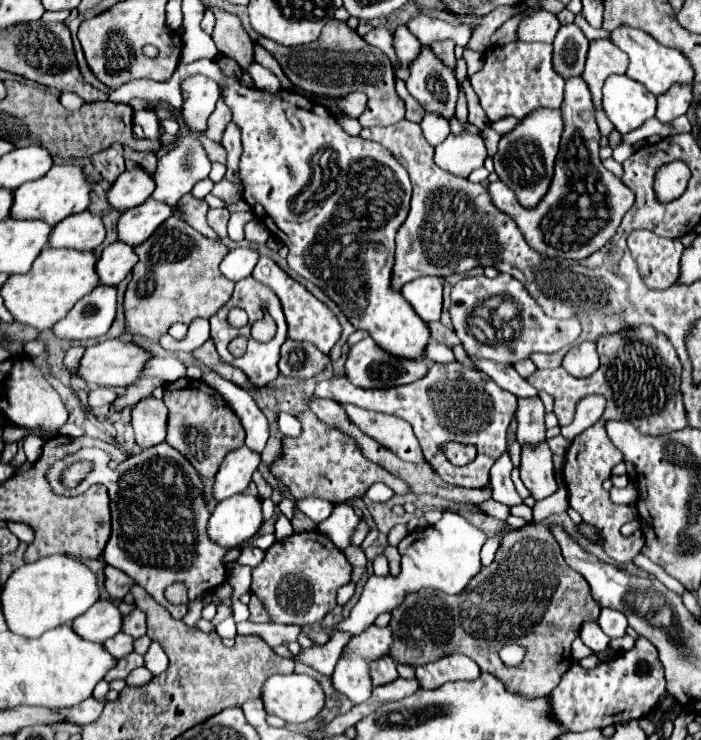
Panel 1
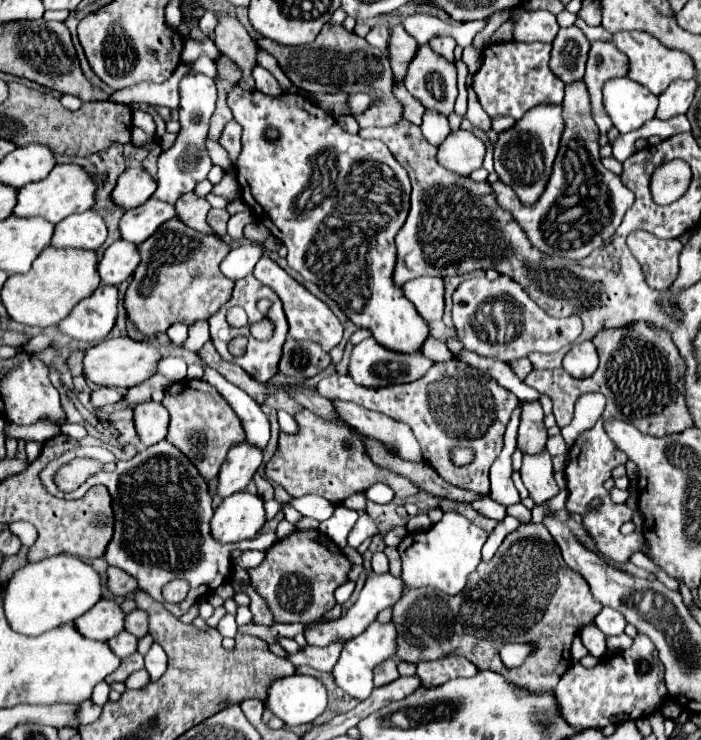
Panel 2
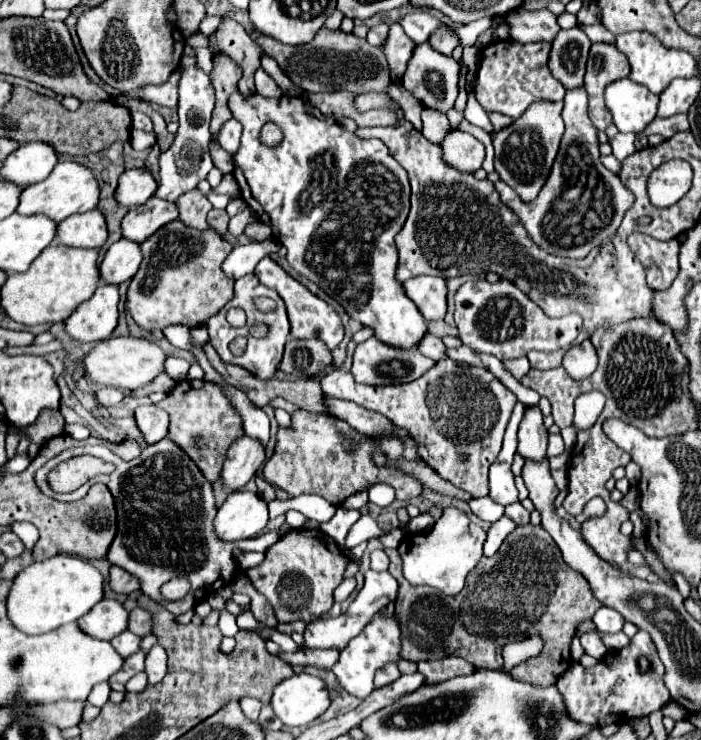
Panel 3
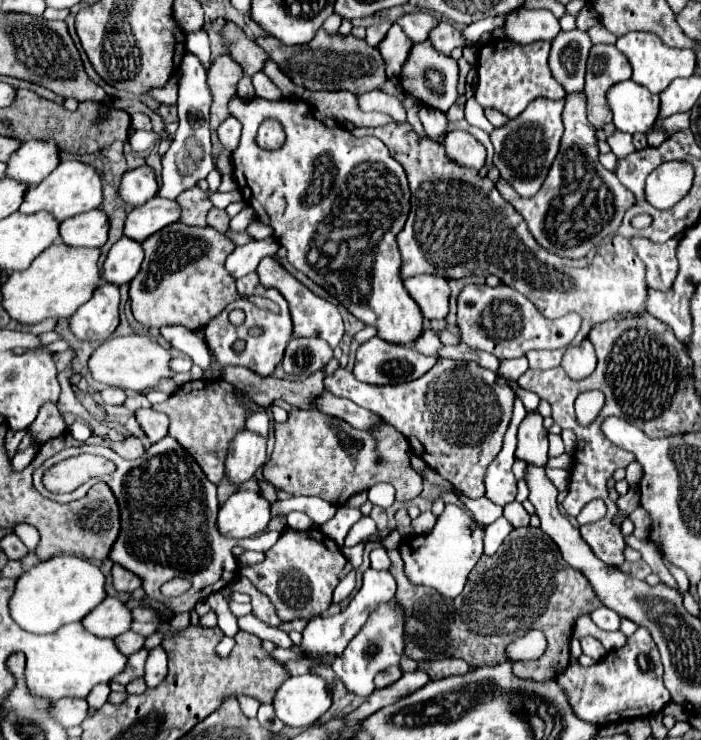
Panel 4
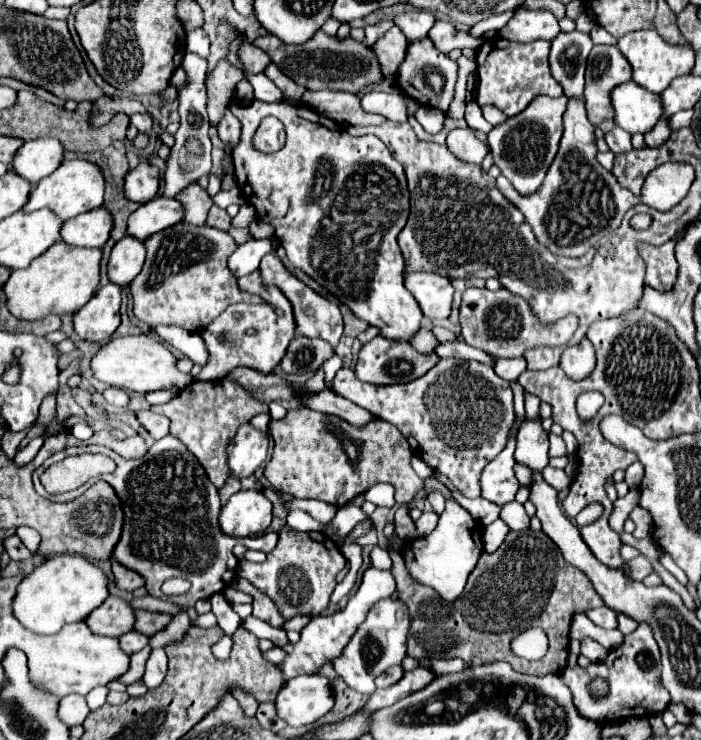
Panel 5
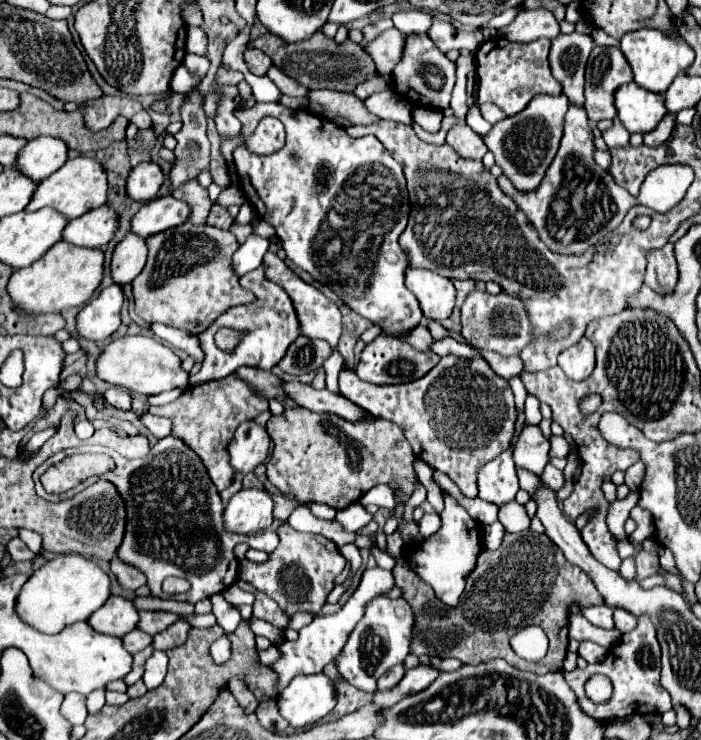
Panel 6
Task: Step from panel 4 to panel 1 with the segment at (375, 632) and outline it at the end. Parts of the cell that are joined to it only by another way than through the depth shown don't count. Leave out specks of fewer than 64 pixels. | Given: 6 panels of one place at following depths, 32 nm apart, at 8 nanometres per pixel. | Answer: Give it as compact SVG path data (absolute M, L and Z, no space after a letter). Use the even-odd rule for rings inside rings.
M370 626L368 630L354 636L346 648L342 658L336 664L336 670L332 674L332 686L346 698L350 698L354 704L362 704L368 700L372 682L368 674L368 660L388 654L388 648L392 644L390 628L376 628Z

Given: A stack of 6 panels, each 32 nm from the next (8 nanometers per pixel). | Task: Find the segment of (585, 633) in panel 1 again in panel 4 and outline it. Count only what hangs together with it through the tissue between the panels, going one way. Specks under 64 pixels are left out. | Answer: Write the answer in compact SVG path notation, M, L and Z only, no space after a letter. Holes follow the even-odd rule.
M584 636L580 638L580 644L582 644L582 652L594 660L602 660L606 656L606 648L602 646L602 642L594 636Z

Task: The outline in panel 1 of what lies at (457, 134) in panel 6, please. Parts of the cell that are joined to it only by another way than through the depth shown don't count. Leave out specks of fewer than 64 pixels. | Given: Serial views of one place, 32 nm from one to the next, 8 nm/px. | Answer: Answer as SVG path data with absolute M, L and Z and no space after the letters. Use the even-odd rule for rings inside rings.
M462 132L460 136L448 136L442 144L436 146L434 160L446 172L468 178L472 170L480 168L486 160L486 146L480 136Z

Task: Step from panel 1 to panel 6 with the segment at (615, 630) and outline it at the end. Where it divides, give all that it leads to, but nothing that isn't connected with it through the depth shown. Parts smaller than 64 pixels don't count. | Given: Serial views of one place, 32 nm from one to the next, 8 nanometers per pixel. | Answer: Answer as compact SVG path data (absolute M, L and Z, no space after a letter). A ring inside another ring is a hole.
M606 604L584 608L584 610L582 610L582 614L584 614L584 616L586 616L594 626L600 626L600 628L614 628L612 608L608 608Z

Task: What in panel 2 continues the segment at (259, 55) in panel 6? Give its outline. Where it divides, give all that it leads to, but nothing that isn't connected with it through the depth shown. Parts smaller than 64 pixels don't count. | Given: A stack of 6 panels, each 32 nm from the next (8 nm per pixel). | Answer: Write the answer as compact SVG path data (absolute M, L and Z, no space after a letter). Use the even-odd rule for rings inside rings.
M216 12L216 18L218 18L218 24L214 30L214 44L218 46L220 54L232 58L240 66L242 78L238 84L244 86L246 90L252 90L254 88L252 68L256 66L258 46L244 30L244 26L238 22L236 16Z

